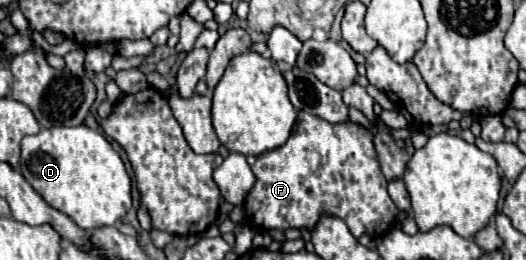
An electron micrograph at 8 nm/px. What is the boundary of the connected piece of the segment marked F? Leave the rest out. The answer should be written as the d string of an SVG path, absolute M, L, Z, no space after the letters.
M301 111L287 143L279 149L259 155L253 165L253 173L257 177L257 183L245 199L245 215L255 229L287 231L295 227L307 229L311 233L319 225L319 219L323 215L329 215L343 219L349 231L355 237L361 237L365 233L381 235L387 227L393 225L399 215L399 209L387 193L387 179L381 175L377 151L373 145L373 133L353 121L329 123L325 119L317 119L315 115Z

